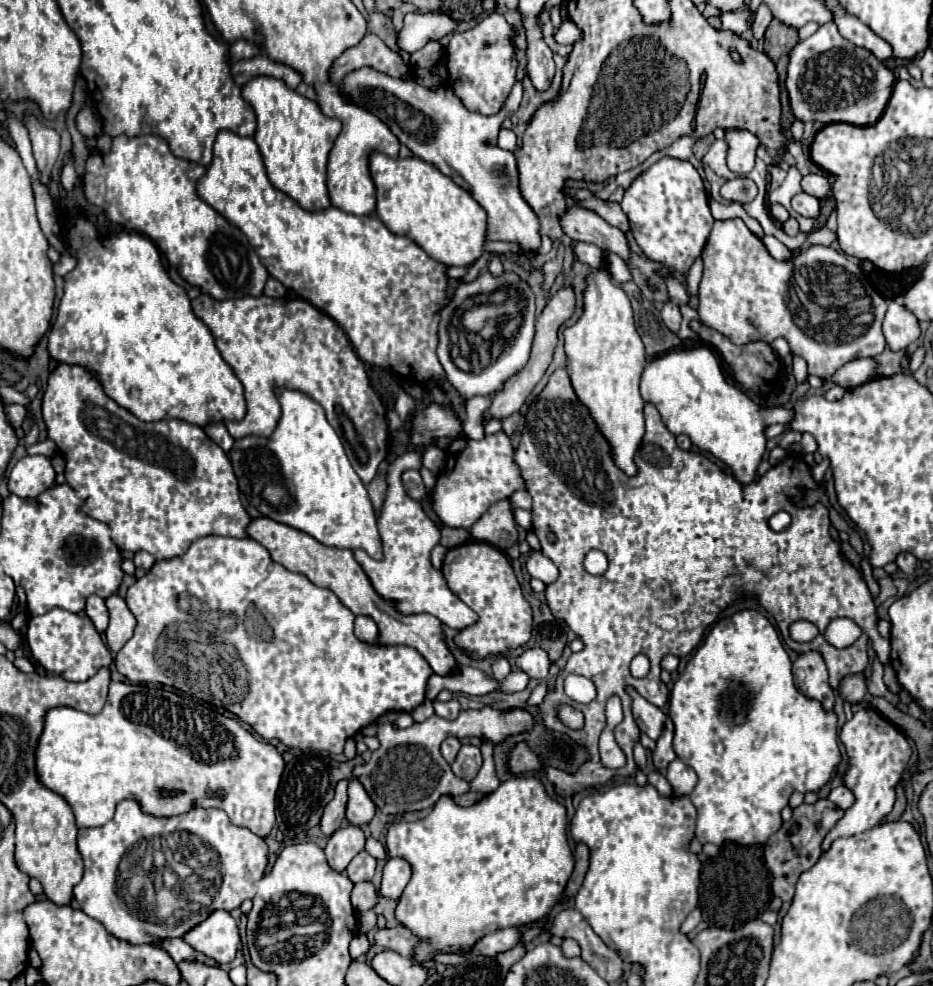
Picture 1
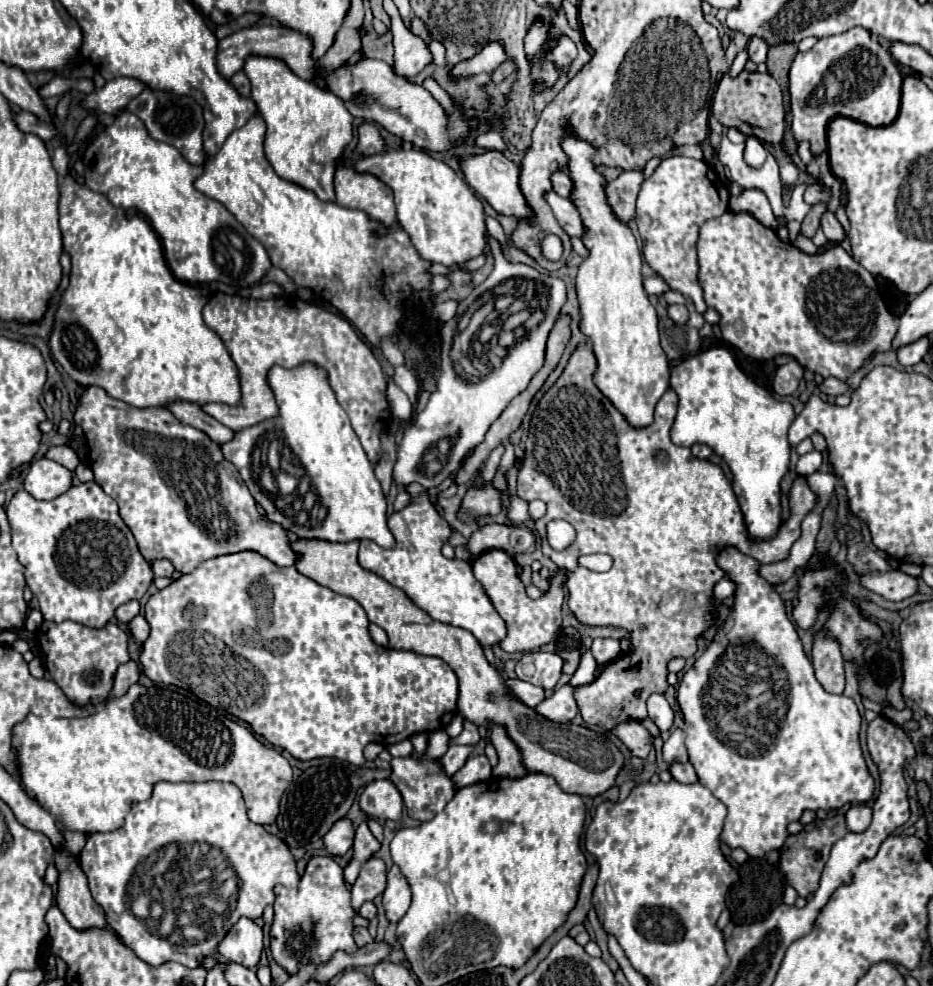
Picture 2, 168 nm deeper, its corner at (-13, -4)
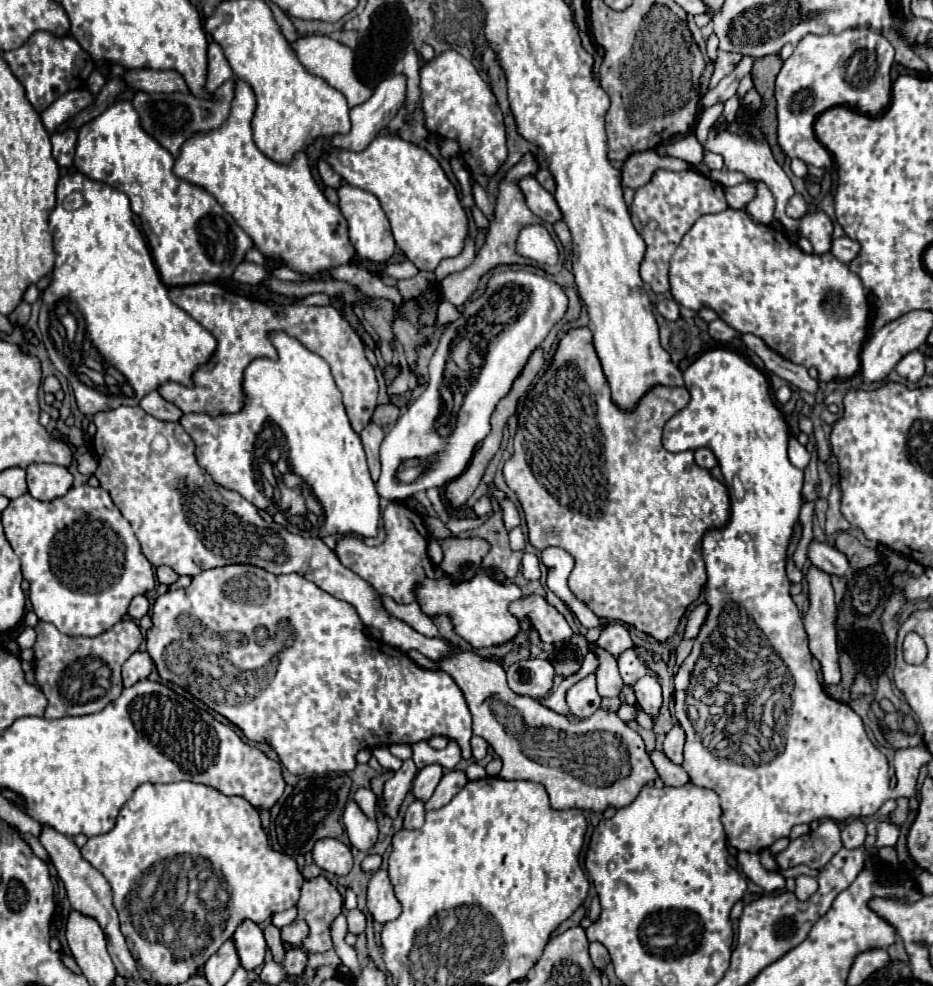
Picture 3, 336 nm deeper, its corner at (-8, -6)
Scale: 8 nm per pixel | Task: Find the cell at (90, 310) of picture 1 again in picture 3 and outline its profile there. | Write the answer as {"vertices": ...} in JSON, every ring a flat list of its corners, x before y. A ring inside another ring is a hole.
{"vertices":[[76,172,76,174,64,174,58,182,56,188,56,206,50,212,50,220,48,220,48,230,54,238,54,268,52,268,52,280,48,284,48,288,42,292,42,308,40,308,40,318,38,318,38,326,40,326,40,338,44,348,50,354,50,360,54,362,54,366,68,378,68,382,74,388,74,396,78,402,78,408,84,416,94,416,98,412,108,412,114,410,118,406,136,406,138,400,142,400,142,396,146,396,146,392,152,392,154,388,158,388,158,384,162,384,162,380,174,380,178,384,186,384,186,380,190,380,190,372,194,372,194,368,198,368,198,364,202,364,202,360,210,360,210,352,214,352,214,336,210,336,210,332,206,332,206,328,202,328,196,320,190,320,190,316,186,316,186,312,182,312,182,308,178,308,176,304,170,304,170,296,168,296,168,288,162,284,158,270,154,268,154,260,150,256,150,250,140,234,140,230,136,228,134,220,132,220,132,210,130,210,130,202,128,198,118,192,116,188,104,184,104,182,96,182,90,180,88,176],[72,192,80,192,84,196,84,204,78,210,66,210,64,200,66,196,70,196]]}

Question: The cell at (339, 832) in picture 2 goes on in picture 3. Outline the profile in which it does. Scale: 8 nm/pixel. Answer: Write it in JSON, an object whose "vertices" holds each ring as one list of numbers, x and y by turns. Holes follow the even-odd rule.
{"vertices":[[318,840,318,844,314,844,312,854,314,854,314,862,324,872,346,876,352,870,350,848,340,840]]}

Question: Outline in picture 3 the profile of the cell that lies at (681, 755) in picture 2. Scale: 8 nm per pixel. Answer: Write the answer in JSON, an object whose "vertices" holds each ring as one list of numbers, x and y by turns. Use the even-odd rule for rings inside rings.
{"vertices":[[676,724,664,740,664,754,674,762,682,764,682,748,684,748,684,730]]}

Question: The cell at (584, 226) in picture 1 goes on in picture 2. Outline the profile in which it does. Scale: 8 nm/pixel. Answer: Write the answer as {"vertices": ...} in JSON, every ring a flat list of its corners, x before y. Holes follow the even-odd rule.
{"vertices":[[549,192,547,194,547,202,555,214,555,218,559,220,561,228,573,238,585,238,585,226,583,226,583,220,581,220,581,214,577,210,577,206,569,200,569,198,561,198,559,194,555,192]]}

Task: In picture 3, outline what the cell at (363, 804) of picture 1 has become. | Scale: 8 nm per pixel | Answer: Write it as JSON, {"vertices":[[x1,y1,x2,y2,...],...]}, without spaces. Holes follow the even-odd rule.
{"vertices":[[410,758,410,760,404,760,402,768,386,782,384,798,380,800,380,808,384,810,384,814,394,818,394,812,398,812,402,800,406,798,416,772,418,772,418,768,414,766,414,760]]}

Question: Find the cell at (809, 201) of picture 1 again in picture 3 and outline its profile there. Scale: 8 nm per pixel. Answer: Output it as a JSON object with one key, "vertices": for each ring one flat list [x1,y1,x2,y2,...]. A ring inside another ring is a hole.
{"vertices":[[848,236,836,238,836,240,832,242,832,254,834,254,840,262,844,262,844,264,850,264,850,262,858,256,858,252,860,252,860,244,854,242,854,240,850,240]]}

